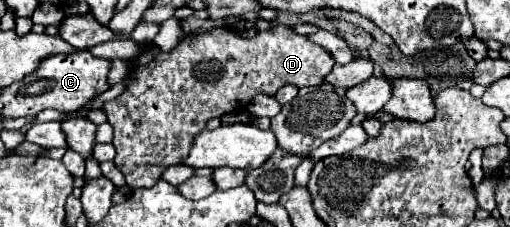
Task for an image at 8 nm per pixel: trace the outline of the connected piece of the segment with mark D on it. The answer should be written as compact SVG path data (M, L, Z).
M273 23L269 31L257 31L251 39L241 37L229 27L215 27L207 33L185 35L171 53L163 53L155 45L145 47L135 61L135 69L131 71L133 81L129 81L125 93L103 107L107 121L115 129L115 165L121 169L131 189L153 187L167 167L187 159L193 139L205 129L205 123L211 117L245 109L257 95L275 95L283 85L321 85L333 67L335 59L329 51L313 43L307 35L299 35L293 27L281 23Z

